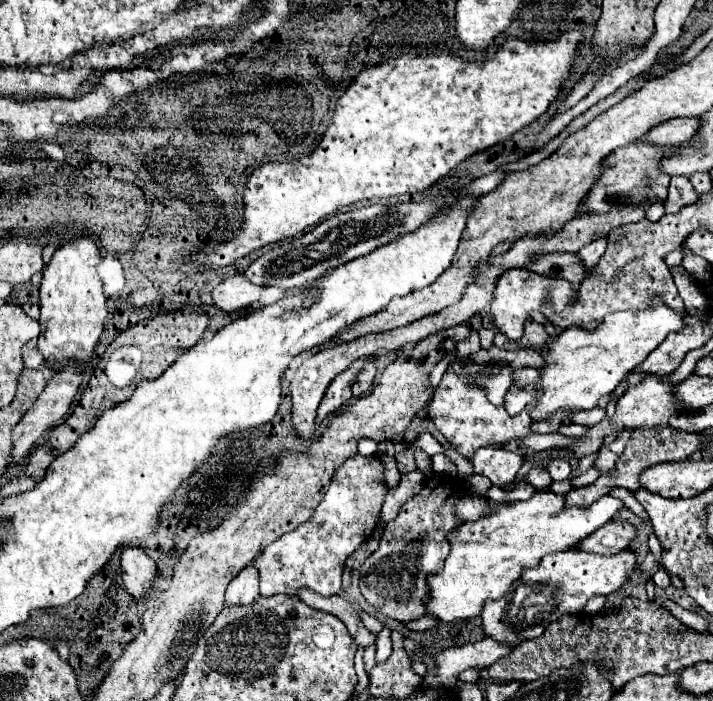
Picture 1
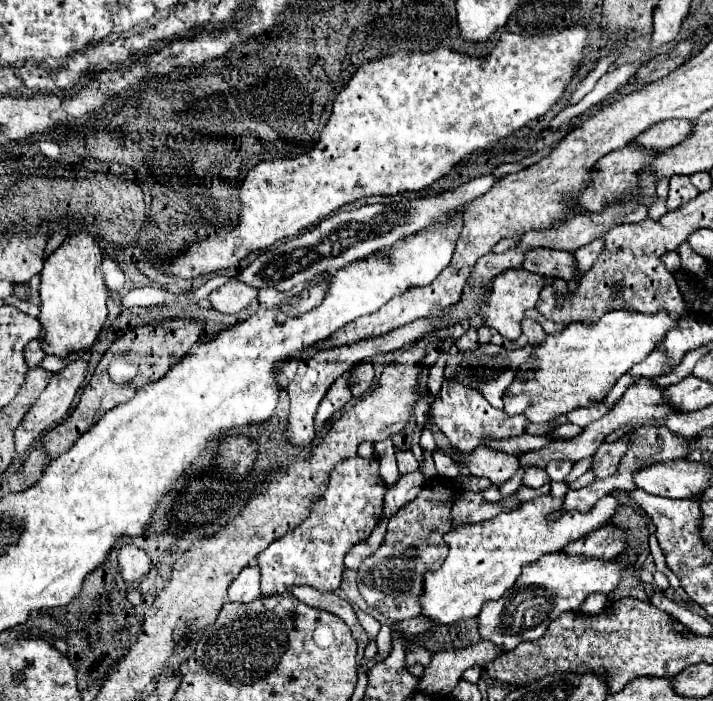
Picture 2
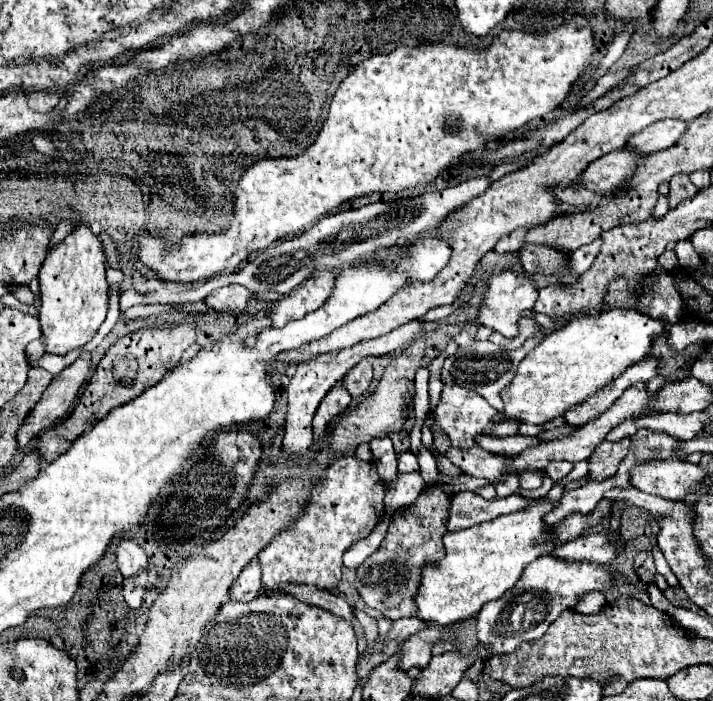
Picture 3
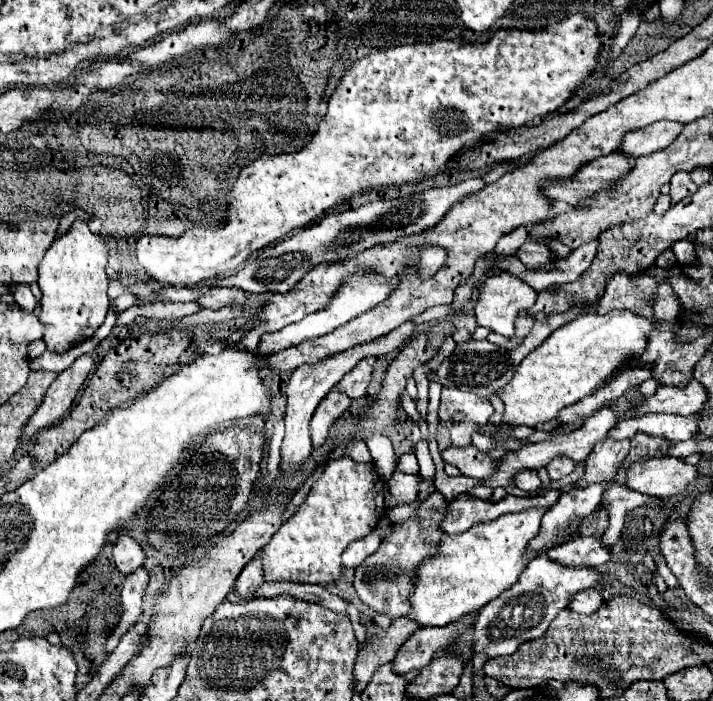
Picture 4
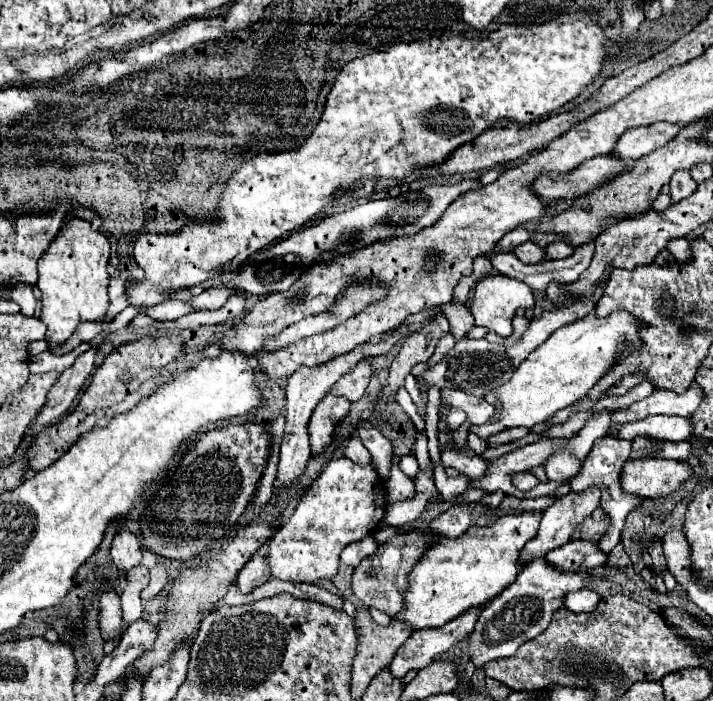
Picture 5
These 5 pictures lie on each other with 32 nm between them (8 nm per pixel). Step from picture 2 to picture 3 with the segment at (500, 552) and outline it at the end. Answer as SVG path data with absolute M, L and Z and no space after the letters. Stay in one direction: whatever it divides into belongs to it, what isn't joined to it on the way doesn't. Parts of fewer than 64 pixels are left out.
M540 498L518 512L502 514L490 522L482 522L458 532L446 532L442 538L446 558L440 560L436 566L428 564L422 574L420 590L416 594L418 618L438 626L448 626L458 620L474 618L476 612L480 612L482 604L498 600L508 588L516 584L524 566L544 554L550 554L568 540L582 536L588 528L600 524L606 516L610 516L614 500L602 498L592 514L570 514L564 524L558 524L556 528L552 528L552 532L548 532L548 528L544 528L544 516L552 508L556 508L556 504L558 502Z

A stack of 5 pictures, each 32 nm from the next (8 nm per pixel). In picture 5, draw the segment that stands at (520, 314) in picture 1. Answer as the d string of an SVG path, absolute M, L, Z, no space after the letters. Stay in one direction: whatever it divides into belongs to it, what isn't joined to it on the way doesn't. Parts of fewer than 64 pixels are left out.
M504 274L498 276L486 276L484 280L478 282L476 294L472 300L472 316L476 320L476 326L484 326L490 332L496 332L500 336L510 336L512 334L512 320L516 316L518 308L532 308L536 304L532 288L520 280L508 278Z

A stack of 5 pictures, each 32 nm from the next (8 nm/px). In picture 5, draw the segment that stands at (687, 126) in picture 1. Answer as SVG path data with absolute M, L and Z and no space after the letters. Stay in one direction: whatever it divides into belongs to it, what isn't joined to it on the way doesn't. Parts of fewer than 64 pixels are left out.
M656 122L644 128L632 128L622 134L612 154L622 156L624 160L638 160L640 156L646 156L656 148L662 148L668 142L672 142L678 132L680 126L668 122Z

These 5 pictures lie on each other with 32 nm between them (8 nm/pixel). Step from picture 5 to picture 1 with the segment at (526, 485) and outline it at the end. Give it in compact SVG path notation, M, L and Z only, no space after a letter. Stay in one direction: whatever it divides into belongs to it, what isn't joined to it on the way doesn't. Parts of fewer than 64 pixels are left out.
M534 468L534 470L530 470L530 472L526 474L526 480L528 480L536 490L546 490L546 488L550 488L550 484L552 484L552 478L548 476L548 472L546 472L544 468Z

